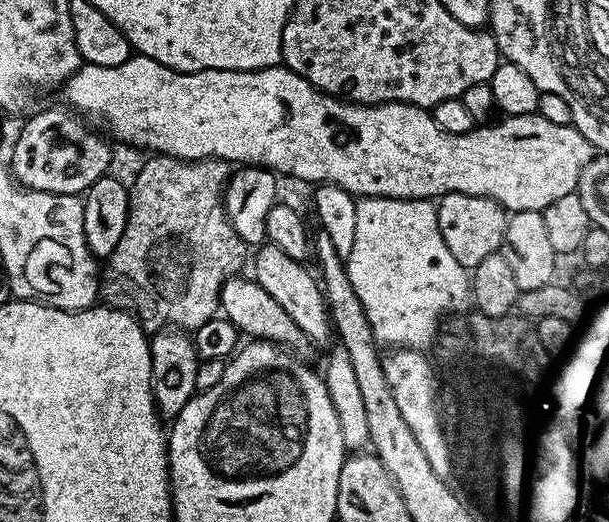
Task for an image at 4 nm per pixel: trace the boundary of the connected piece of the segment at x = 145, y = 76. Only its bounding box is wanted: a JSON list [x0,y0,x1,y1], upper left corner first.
[62,54,593,212]

